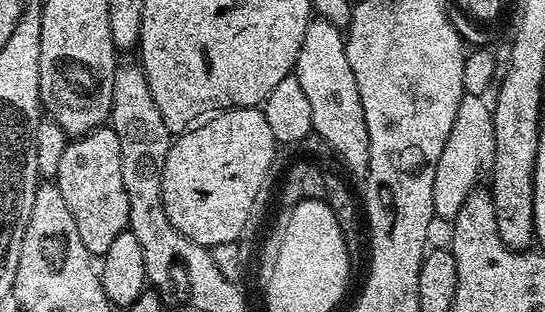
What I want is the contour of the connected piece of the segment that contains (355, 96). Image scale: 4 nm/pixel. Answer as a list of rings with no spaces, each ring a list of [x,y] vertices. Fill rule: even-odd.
[[[312,17],[311,23],[305,28],[305,40],[301,40],[301,52],[295,61],[293,77],[299,81],[305,97],[309,99],[309,109],[313,112],[312,131],[329,140],[338,161],[343,161],[353,173],[359,176],[366,175],[369,164],[369,128],[365,128],[365,112],[361,108],[357,80],[353,80],[353,68],[349,68],[344,31],[324,18]]]

